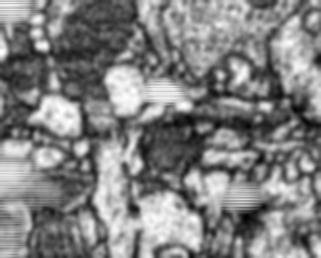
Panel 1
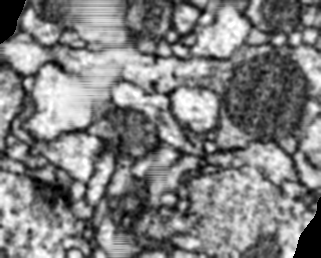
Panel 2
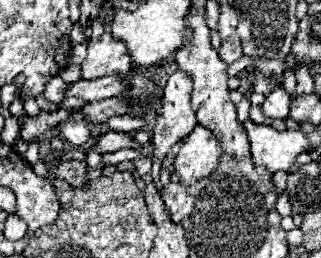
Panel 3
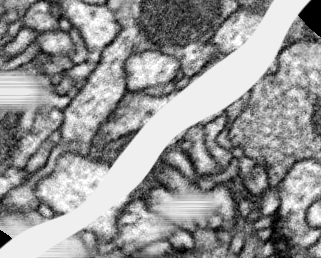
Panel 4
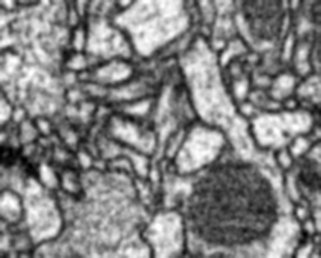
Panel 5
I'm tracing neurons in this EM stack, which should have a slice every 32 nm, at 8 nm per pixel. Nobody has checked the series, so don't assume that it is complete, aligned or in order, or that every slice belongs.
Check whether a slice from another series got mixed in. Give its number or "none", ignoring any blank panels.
none

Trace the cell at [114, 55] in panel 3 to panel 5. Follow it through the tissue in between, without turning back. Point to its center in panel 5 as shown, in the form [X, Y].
[106, 41]

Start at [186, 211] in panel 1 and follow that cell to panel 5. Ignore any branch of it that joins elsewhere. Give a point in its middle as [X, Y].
[157, 17]

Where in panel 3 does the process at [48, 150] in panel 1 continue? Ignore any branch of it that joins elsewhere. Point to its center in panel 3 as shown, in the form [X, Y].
[277, 105]

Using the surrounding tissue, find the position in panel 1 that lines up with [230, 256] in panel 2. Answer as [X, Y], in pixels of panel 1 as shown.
[261, 16]

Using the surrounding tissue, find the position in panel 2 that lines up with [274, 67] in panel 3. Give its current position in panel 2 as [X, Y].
[147, 4]

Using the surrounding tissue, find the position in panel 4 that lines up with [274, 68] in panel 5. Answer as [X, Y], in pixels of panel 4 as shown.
[41, 58]

